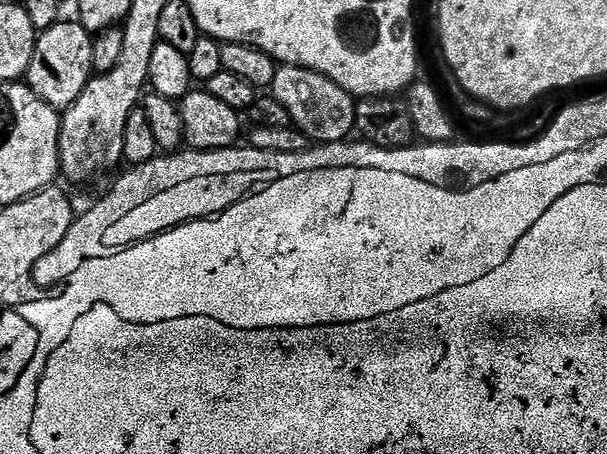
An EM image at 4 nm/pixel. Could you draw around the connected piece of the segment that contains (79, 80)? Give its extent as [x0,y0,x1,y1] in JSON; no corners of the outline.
[24,19,94,111]

